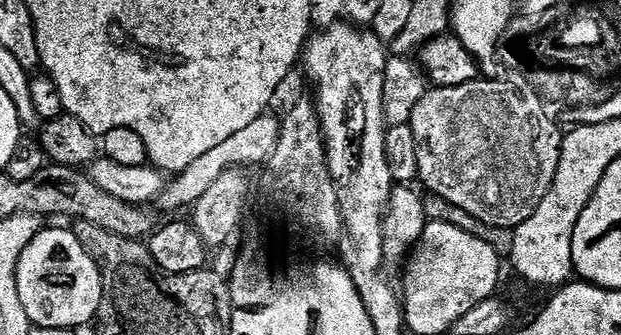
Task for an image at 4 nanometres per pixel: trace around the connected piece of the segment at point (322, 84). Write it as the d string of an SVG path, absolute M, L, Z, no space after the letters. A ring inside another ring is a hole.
M350 22L330 24L314 33L305 41L300 64L306 67L306 76L314 87L312 99L317 105L326 166L335 182L345 182L356 169L356 144L350 141L351 115L356 104L356 78L362 76L362 72L383 72L388 50L373 31L363 30Z

